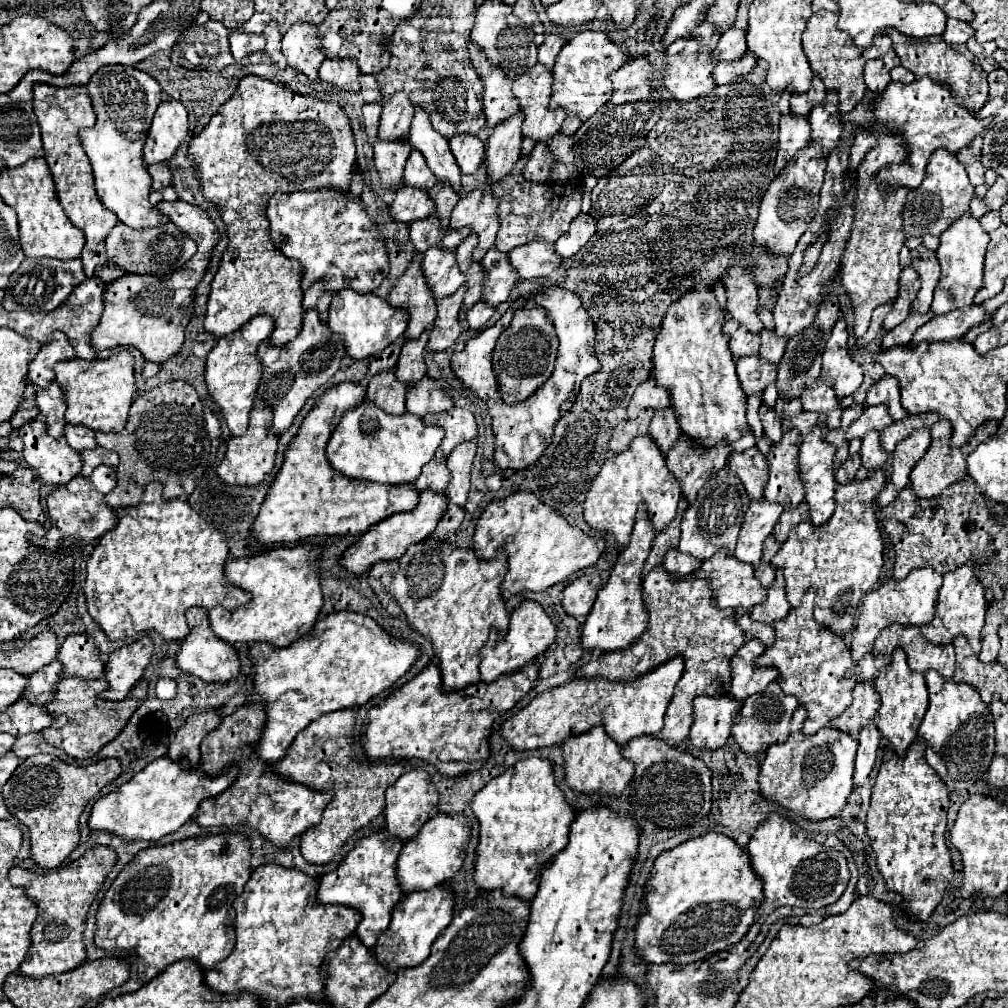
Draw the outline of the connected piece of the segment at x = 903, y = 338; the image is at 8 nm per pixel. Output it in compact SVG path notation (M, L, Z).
M908 315L906 321L902 321L898 327L894 327L892 331L888 331L882 339L882 349L890 349L890 347L902 347L902 345L908 345L914 331L926 323L932 315Z

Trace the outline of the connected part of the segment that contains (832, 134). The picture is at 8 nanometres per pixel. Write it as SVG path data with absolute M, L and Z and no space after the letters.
M828 91L824 101L812 109L810 113L810 123L812 123L812 145L818 145L824 155L832 151L838 145L838 139L842 135L840 119L838 119L838 93Z

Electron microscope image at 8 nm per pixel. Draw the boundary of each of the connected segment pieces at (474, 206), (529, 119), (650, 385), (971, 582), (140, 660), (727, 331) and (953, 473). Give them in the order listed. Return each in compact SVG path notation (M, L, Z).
M476 189L470 193L462 193L450 215L450 229L470 227L474 235L478 235L478 245L472 253L474 261L480 261L482 255L494 245L498 219L496 219L496 199L492 193Z
M536 63L530 71L520 75L512 83L512 93L520 103L520 111L524 113L522 135L532 139L534 143L550 141L562 127L566 115L562 111L548 111L552 87L552 73L546 71L540 63Z
M650 377L642 385L638 385L636 393L632 395L632 399L628 403L628 419L636 419L640 415L640 411L644 411L644 409L660 411L666 407L670 407L668 391L662 391L660 387L656 387L654 377Z
M966 563L966 565L958 567L956 571L944 575L944 583L942 583L938 599L936 599L934 621L930 625L926 625L922 629L922 633L930 643L934 643L938 647L946 647L952 643L952 639L962 635L968 639L972 651L978 655L982 651L980 649L980 629L984 627L984 615L986 615L984 587L974 573L974 563Z
M140 637L130 645L124 645L108 655L104 677L108 681L108 689L98 697L102 699L124 699L134 683L142 677L146 665L152 655L152 639Z
M730 319L724 323L722 327L724 335L730 335L728 347L732 351L734 359L746 357L746 355L758 355L758 347L760 347L760 337L758 335L750 335L746 331L746 327L742 327L738 321Z
M944 419L934 423L934 427L930 429L932 443L930 443L926 455L916 463L916 467L910 473L910 489L914 491L914 495L920 497L920 499L934 499L946 487L950 487L958 479L964 479L966 477L968 455L976 449L976 445L980 445L984 439L992 437L994 431L998 431L998 425L996 423L986 423L986 427L978 427L978 435L974 435L974 439L970 439L970 443L964 443L964 447L960 447L958 451L950 451L950 423L946 423Z

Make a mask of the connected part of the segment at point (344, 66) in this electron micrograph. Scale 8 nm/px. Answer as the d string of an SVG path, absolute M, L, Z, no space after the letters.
M324 59L322 67L318 69L318 75L322 81L332 83L334 87L348 91L348 93L358 93L360 91L360 81L358 81L358 65L350 59Z

